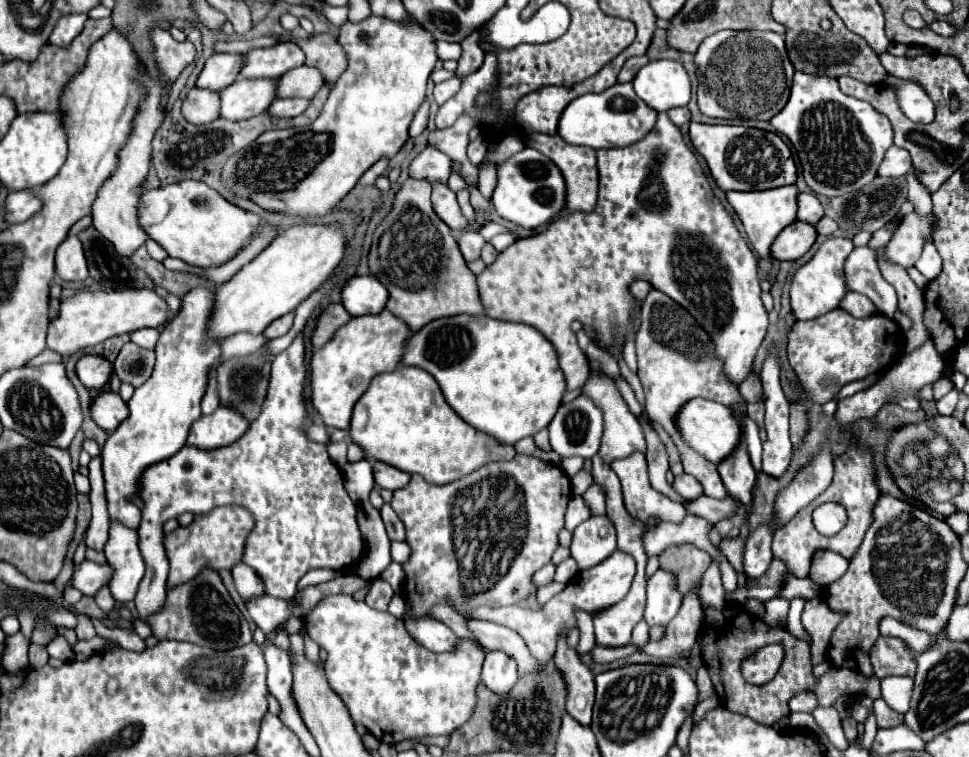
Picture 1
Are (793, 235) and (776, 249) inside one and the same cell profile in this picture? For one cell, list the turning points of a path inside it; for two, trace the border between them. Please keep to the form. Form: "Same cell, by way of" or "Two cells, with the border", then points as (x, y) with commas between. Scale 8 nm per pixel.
Same cell, by way of (784, 241)

